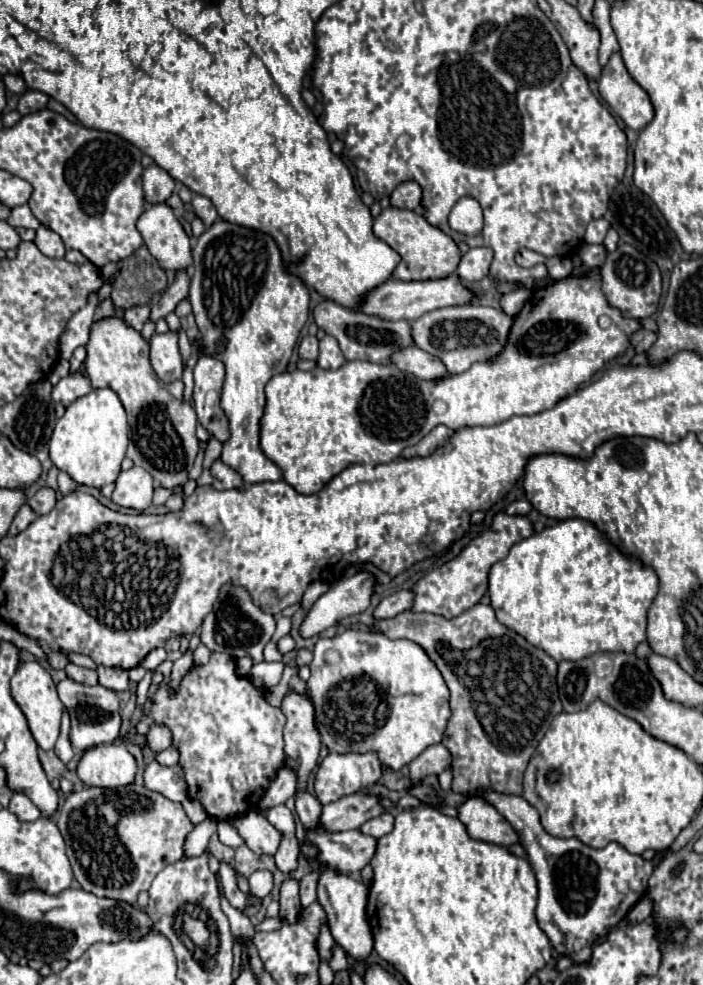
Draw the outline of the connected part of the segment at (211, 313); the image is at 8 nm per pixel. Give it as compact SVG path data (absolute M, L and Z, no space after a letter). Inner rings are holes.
M217 221L199 237L193 249L189 301L199 329L201 353L217 357L227 371L221 393L221 407L229 417L231 439L223 443L221 459L225 465L235 469L249 485L263 481L279 481L283 477L281 469L271 459L267 459L259 447L259 419L265 407L263 389L273 375L285 371L291 359L299 333L309 315L309 289L295 273L287 271L281 259L281 251L271 235L241 225L233 225L229 221ZM265 333L271 335L269 343L261 343L261 335Z

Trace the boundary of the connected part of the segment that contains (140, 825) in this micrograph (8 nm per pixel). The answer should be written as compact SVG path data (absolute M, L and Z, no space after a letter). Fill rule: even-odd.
M135 783L117 789L85 787L81 791L73 791L65 799L65 805L57 813L55 821L65 839L67 857L79 885L97 897L119 899L125 903L135 903L139 891L147 891L165 865L183 859L183 843L187 833L193 829L193 823L181 803L169 801L161 793L149 791L147 787Z

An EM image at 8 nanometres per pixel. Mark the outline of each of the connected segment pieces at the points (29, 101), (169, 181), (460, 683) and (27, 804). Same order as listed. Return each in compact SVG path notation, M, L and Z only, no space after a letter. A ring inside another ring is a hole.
M25 91L19 99L19 105L17 105L17 111L21 115L29 115L29 113L35 113L39 109L45 109L47 107L47 95L41 93L41 91Z
M151 165L143 171L143 191L145 191L145 201L149 205L165 203L173 193L173 189L175 189L173 177L161 167Z
M483 603L453 619L409 609L391 619L377 619L373 629L389 639L405 637L421 645L451 691L453 715L441 741L453 757L451 789L459 795L479 789L521 795L525 767L551 719L563 711L555 683L557 661L501 625L491 605Z
M15 793L9 807L7 807L13 815L17 815L21 821L35 821L39 819L39 809L31 803L31 799L27 799L23 793Z

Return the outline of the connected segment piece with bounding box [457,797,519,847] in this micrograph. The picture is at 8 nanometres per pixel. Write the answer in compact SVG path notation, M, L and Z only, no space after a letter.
M467 797L457 813L459 821L467 827L467 833L473 839L505 847L519 843L519 835L515 833L515 829L497 813L491 803L481 797Z

